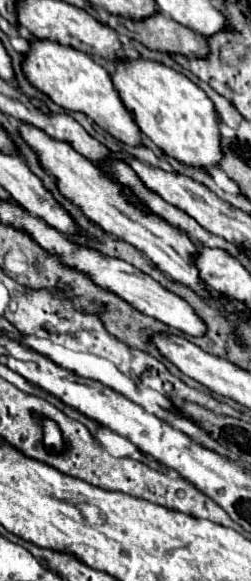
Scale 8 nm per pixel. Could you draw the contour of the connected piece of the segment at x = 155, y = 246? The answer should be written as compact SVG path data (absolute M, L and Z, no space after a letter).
M21 121L19 125L19 135L37 155L39 165L45 169L45 173L55 179L61 195L67 197L73 205L77 205L85 213L85 217L95 221L103 231L113 233L115 237L143 251L163 273L171 275L175 281L191 287L199 295L207 295L207 291L203 289L205 283L199 279L197 269L193 265L197 245L185 233L177 231L173 225L169 225L167 221L155 215L145 215L137 205L129 203L127 197L121 193L121 187L115 181L99 173L99 169L91 165L91 161L75 153L75 149L71 149L71 145L67 145L65 141L55 141L53 137L43 133L43 129L31 123L25 123L25 121Z

